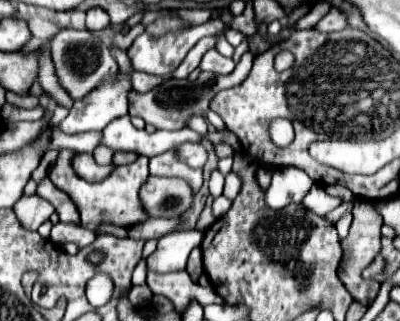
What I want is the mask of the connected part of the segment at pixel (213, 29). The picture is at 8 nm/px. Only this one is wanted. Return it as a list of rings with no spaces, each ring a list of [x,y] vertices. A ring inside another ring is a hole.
[[[210,19],[204,25],[196,25],[196,27],[190,27],[188,31],[180,31],[180,33],[166,33],[164,37],[152,37],[148,33],[142,33],[134,39],[132,47],[128,49],[128,57],[132,61],[132,67],[136,71],[144,71],[144,73],[152,73],[152,75],[170,75],[182,63],[186,53],[198,43],[198,39],[202,39],[206,35],[216,35],[218,37],[217,51],[222,55],[226,55],[226,57],[232,57],[235,48],[226,40],[222,25],[224,23],[220,19]]]

